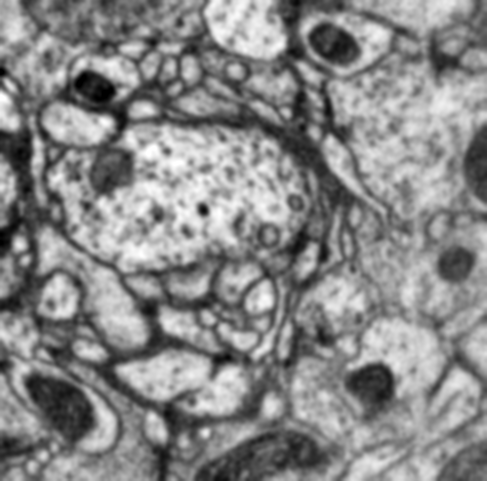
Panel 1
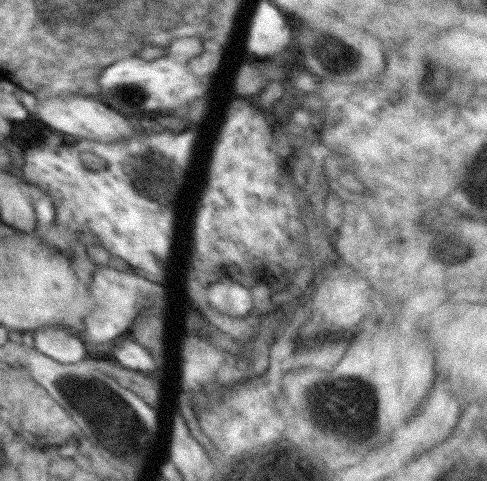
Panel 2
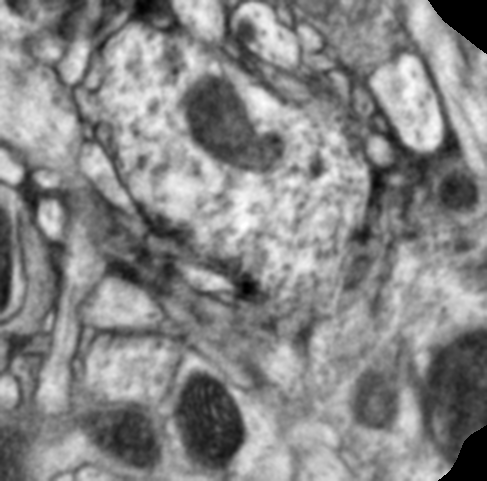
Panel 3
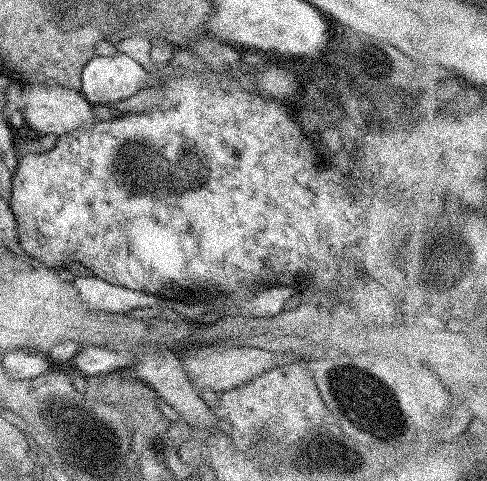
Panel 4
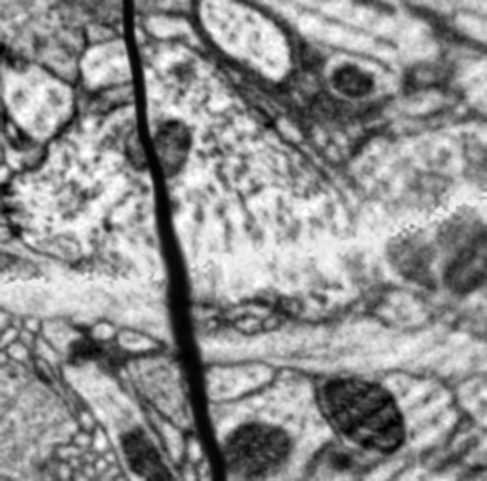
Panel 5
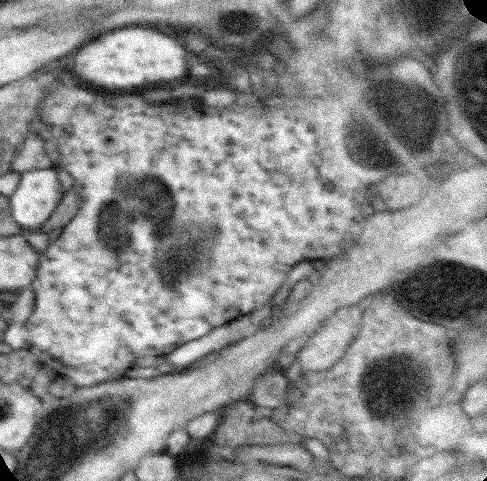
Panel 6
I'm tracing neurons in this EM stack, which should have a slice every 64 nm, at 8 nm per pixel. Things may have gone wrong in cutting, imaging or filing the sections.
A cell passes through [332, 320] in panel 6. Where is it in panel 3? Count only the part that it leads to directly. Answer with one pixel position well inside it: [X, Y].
[113, 304]

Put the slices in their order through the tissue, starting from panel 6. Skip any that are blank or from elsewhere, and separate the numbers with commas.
6, 5, 4, 3, 2, 1

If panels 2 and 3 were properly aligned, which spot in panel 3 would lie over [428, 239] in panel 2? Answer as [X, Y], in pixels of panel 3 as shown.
[368, 381]

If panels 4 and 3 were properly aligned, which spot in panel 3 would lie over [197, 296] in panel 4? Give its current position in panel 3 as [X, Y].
[172, 241]

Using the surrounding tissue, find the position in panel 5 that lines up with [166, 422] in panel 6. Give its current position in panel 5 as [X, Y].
[106, 310]

